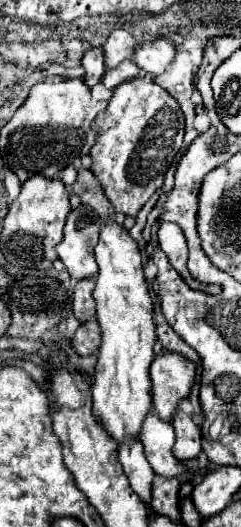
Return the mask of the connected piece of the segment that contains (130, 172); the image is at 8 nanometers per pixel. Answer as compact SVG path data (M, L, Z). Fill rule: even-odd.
M140 76L116 88L112 102L96 116L92 128L96 130L98 144L90 150L90 170L116 212L136 216L146 200L162 186L164 174L182 146L184 116L180 106L154 80Z

